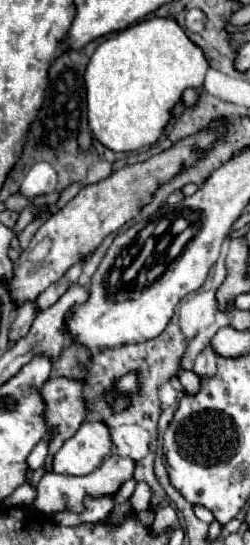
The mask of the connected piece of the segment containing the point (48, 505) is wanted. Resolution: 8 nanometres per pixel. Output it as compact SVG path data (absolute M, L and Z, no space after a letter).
M112 454L108 458L104 458L104 462L88 476L64 476L64 474L56 474L56 472L48 472L40 478L40 484L38 484L38 496L32 504L32 508L40 514L56 514L56 512L62 512L62 510L68 510L68 512L84 512L84 496L92 496L92 498L112 498L120 486L132 478L132 472L134 472L134 460L130 458L122 458L118 454Z

